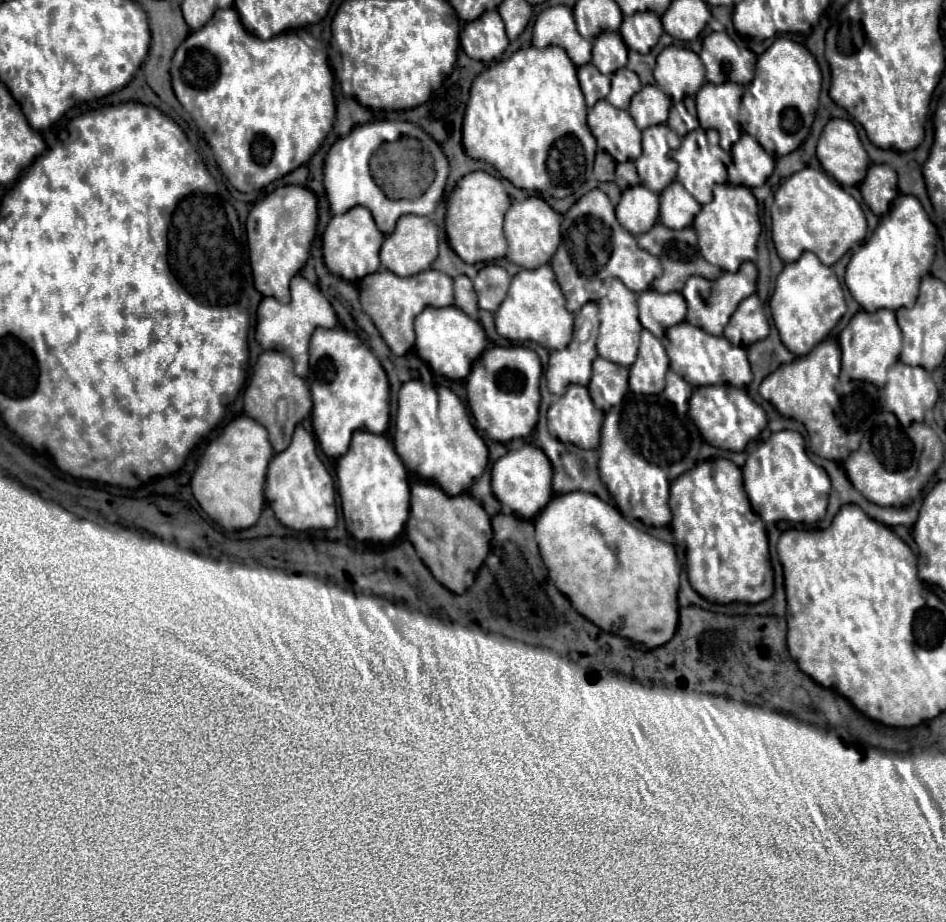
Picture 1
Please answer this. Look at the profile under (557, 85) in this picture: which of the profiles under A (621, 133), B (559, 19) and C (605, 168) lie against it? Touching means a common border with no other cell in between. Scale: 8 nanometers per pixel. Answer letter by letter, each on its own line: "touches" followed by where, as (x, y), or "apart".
A: touches (590, 130)
B: touches (561, 48)
C: touches (593, 163)

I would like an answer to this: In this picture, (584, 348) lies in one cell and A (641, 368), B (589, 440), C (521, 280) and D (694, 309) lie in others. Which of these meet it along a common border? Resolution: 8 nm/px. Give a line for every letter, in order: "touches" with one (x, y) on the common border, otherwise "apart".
A: apart
B: touches (569, 385)
C: touches (559, 349)
D: apart

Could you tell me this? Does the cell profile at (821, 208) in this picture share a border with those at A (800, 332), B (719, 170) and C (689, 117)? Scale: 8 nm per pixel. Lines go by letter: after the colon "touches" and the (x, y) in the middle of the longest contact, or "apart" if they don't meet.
A: touches (811, 252)
B: apart
C: apart

